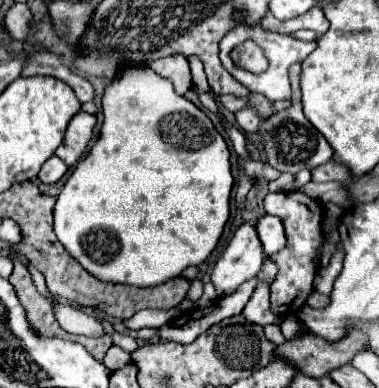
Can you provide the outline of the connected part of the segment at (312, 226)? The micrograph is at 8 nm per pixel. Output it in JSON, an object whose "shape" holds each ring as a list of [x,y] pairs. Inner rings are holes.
{"shape":[[[280,192],[280,194],[268,194],[264,198],[264,208],[268,214],[274,214],[282,220],[286,228],[288,246],[284,252],[278,252],[270,256],[278,264],[278,276],[270,288],[270,304],[272,312],[278,316],[296,316],[300,308],[304,306],[306,296],[314,290],[314,256],[318,244],[322,244],[322,220],[314,220],[314,200],[300,192]]]}

